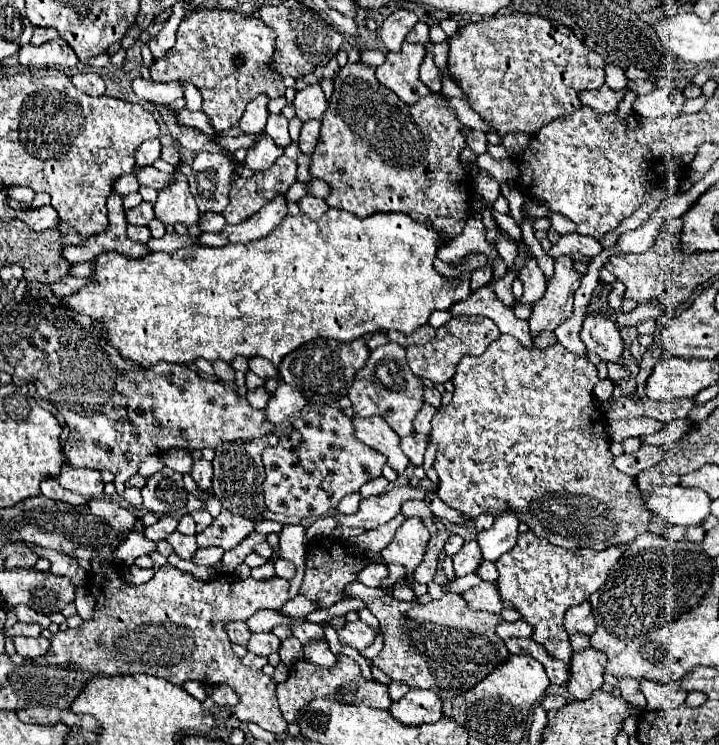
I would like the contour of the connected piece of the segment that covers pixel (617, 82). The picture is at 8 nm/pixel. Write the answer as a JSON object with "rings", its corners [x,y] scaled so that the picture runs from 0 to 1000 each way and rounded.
{"rings":[[[841,87],[841,114],[850,119],[866,119],[872,117],[872,103],[861,90]]]}

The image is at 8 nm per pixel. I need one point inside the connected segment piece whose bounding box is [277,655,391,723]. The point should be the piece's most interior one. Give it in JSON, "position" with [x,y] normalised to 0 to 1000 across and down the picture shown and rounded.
{"position":[477,917]}

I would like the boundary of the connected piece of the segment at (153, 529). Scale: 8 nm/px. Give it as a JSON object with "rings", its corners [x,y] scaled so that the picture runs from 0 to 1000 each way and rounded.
{"rings":[[[229,691],[229,694],[224,694],[216,705],[210,705],[202,707],[202,721],[207,723],[207,726],[224,726],[224,723],[229,723],[235,715],[241,715],[243,710],[246,710],[246,697],[243,694],[235,694],[235,691]]]}

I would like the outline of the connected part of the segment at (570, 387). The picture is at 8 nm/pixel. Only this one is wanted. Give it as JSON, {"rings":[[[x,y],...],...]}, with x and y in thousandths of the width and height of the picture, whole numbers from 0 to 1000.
{"rings":[[[697,450],[691,458],[686,458],[677,471],[666,479],[647,479],[641,482],[641,487],[636,490],[636,501],[630,506],[630,538],[624,544],[616,544],[613,552],[605,554],[602,560],[602,579],[599,579],[599,592],[608,595],[611,605],[608,605],[608,616],[605,616],[605,630],[611,638],[611,659],[608,664],[616,670],[616,675],[622,675],[624,681],[647,689],[650,694],[661,697],[669,689],[683,689],[683,691],[697,691],[702,686],[713,686],[722,691],[722,699],[733,702],[736,710],[747,718],[761,723],[764,729],[775,732],[775,734],[786,734],[786,737],[828,737],[828,740],[839,740],[844,734],[861,734],[861,732],[872,732],[883,723],[883,718],[900,715],[903,707],[903,697],[905,689],[897,683],[897,675],[892,672],[889,656],[883,654],[883,643],[861,635],[853,627],[853,611],[847,605],[847,584],[844,584],[844,562],[839,560],[836,549],[828,546],[828,533],[825,533],[825,519],[830,514],[830,493],[814,479],[814,477],[800,477],[794,471],[789,471],[777,458],[772,463],[764,463],[758,468],[730,468],[725,466],[725,460],[719,460],[719,455],[713,455],[711,450]]]}

